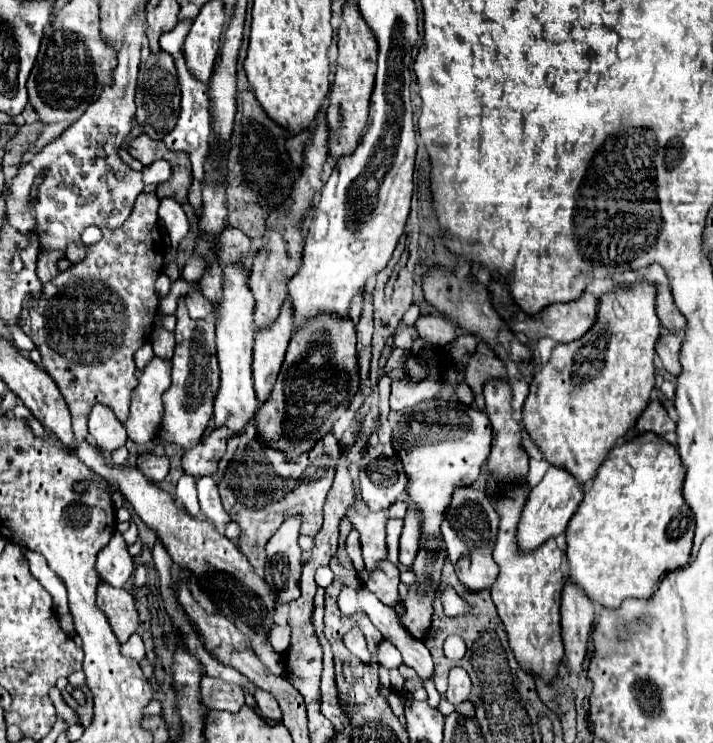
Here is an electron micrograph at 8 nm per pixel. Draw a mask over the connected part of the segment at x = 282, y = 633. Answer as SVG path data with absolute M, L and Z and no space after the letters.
M275 625L268 633L268 640L274 650L279 654L285 653L290 645L291 627Z

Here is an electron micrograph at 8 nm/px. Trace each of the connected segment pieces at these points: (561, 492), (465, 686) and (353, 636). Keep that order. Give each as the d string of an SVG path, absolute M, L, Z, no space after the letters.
M549 466L543 480L531 490L527 504L521 512L521 518L517 524L517 538L515 538L519 550L533 552L549 538L557 538L559 534L563 534L571 516L577 512L581 500L583 500L583 486L579 482L575 482L575 478L569 476L569 472Z
M459 666L451 668L449 670L449 688L445 692L445 698L457 706L469 698L469 690L471 690L469 674Z
M353 628L345 638L343 638L345 646L349 648L349 652L353 652L359 660L369 660L369 650L367 650L367 642L365 642L365 636L363 632L359 632L357 628Z

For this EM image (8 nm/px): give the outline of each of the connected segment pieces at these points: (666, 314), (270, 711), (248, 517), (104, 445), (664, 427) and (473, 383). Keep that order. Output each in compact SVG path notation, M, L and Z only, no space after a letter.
M659 284L657 286L655 312L657 312L657 318L659 318L661 326L665 326L673 334L683 334L685 318L683 318L683 314L673 304L673 296L671 296L669 284Z
M257 690L257 692L255 692L255 700L257 700L257 706L259 706L263 718L273 718L273 720L277 720L277 722L281 720L281 708L279 708L277 700L275 700L269 692Z
M325 434L317 444L299 458L287 460L279 450L265 446L261 438L251 440L243 452L237 452L225 474L217 478L217 488L231 520L239 524L239 550L261 576L265 566L265 544L279 530L285 518L301 516L301 534L315 536L323 526L323 502L333 484L335 464L339 460L339 444L331 434Z
M93 406L89 416L89 434L93 436L95 444L103 452L113 452L123 448L127 442L127 432L123 424L115 418L115 414L107 406Z
M651 400L635 424L637 434L655 432L659 436L665 436L671 430L675 430L675 422L669 418L667 410L659 400Z
M485 342L477 344L475 354L471 356L467 368L465 368L465 384L473 390L473 394L481 394L483 384L493 378L505 378L505 364L485 346Z

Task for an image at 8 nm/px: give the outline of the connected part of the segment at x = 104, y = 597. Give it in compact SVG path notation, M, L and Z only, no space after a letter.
M101 582L97 586L97 608L105 614L105 618L109 618L109 624L121 644L127 642L139 626L135 600L125 588L113 588Z

